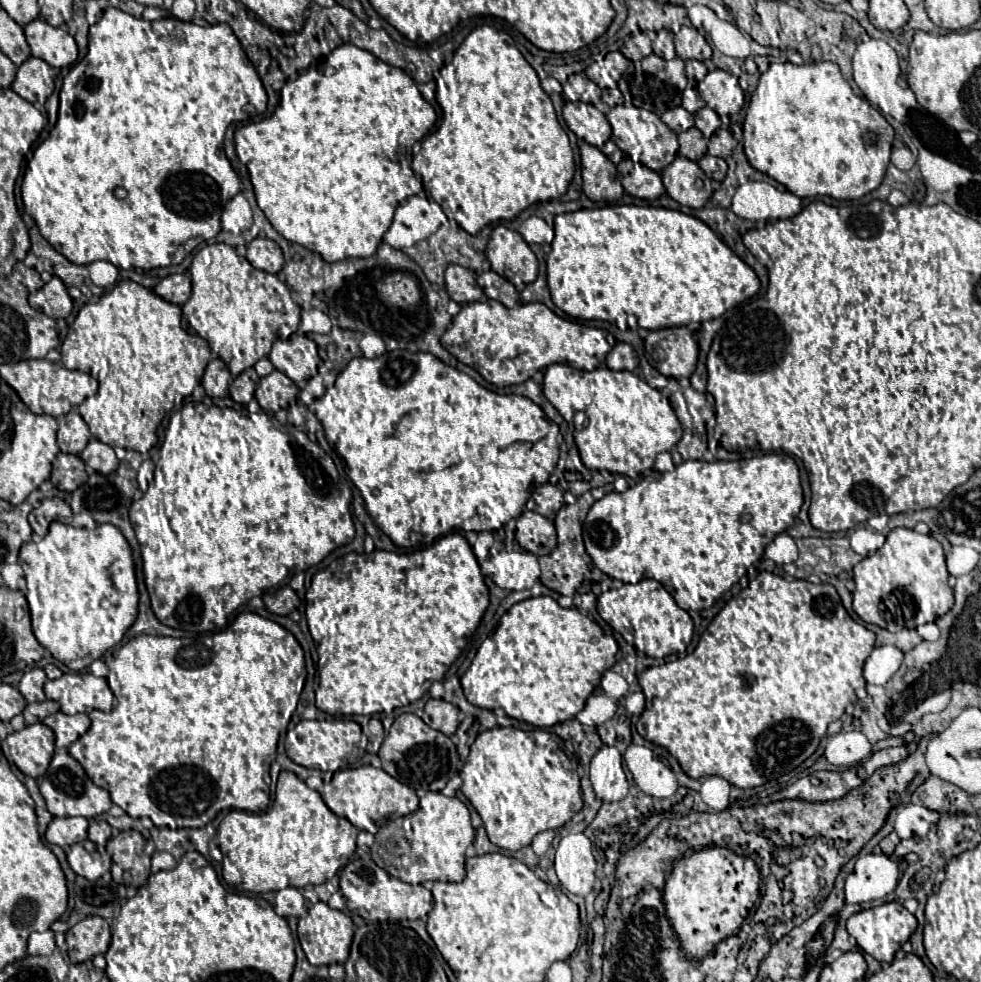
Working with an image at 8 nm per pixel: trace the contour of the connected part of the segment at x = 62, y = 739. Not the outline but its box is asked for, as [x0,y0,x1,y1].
[43,713,89,749]

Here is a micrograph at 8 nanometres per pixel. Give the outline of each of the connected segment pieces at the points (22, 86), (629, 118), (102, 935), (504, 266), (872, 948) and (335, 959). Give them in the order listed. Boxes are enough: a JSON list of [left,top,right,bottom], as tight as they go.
[[11,57,54,105],[605,105,677,173],[66,917,111,964],[487,225,537,285],[847,903,917,963],[297,901,353,965]]

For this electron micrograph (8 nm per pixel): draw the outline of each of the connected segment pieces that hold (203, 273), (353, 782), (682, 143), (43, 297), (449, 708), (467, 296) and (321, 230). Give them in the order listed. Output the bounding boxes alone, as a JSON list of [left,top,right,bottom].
[[181,243,301,377],[321,765,419,833],[679,127,707,161],[29,275,73,319],[421,699,459,735],[445,265,483,305],[234,43,437,263]]

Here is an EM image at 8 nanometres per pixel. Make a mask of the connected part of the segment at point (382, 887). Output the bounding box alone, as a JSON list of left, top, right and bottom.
[339,859,433,921]

